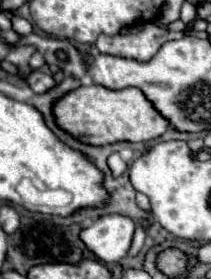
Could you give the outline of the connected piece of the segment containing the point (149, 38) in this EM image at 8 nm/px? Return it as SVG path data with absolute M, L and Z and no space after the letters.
M146 23L142 31L130 33L130 35L100 35L96 39L96 49L100 53L148 61L166 41L180 39L183 32L168 31L162 27L156 27L154 23Z

